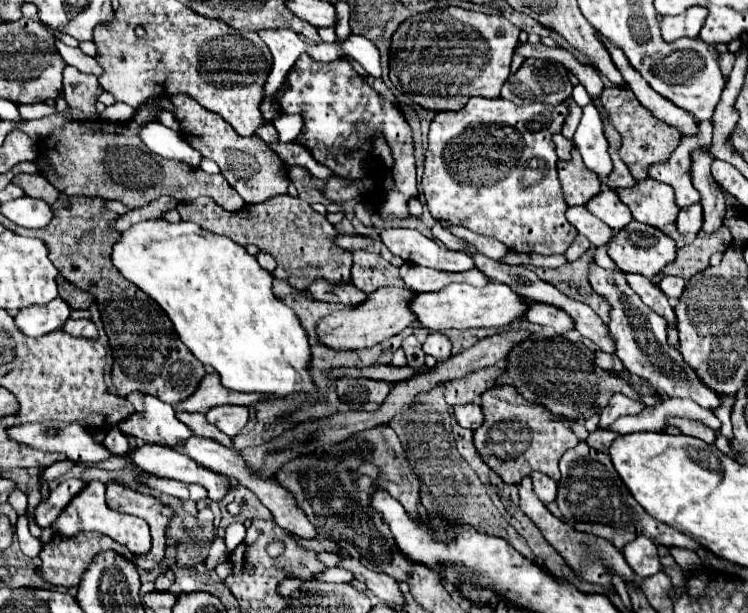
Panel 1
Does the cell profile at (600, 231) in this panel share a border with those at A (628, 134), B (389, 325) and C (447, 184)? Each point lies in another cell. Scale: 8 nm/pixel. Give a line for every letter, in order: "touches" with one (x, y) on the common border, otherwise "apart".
A: apart
B: apart
C: touches (569, 221)

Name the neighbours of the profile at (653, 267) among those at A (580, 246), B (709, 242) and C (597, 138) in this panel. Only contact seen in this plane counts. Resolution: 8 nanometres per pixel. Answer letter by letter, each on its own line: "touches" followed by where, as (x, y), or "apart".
A: apart
B: touches (671, 262)
C: apart

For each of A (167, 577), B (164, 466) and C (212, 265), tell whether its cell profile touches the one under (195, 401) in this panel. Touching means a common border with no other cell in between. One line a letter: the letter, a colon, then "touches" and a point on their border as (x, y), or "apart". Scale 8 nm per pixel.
A: apart
B: apart
C: touches (234, 389)

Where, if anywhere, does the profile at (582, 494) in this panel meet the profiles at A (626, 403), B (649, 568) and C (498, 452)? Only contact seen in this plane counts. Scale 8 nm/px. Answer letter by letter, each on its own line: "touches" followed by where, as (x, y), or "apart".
A: apart
B: touches (648, 538)
C: touches (561, 456)

